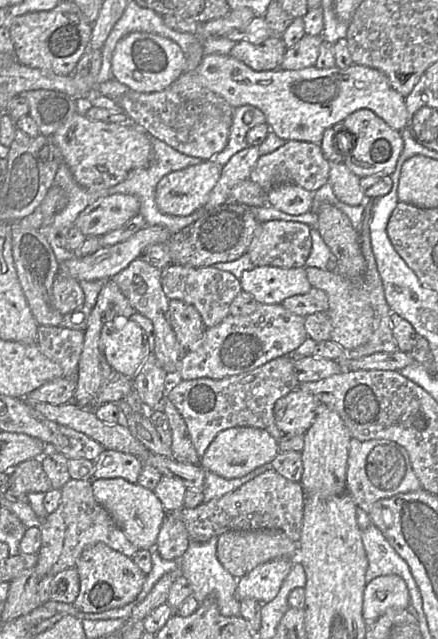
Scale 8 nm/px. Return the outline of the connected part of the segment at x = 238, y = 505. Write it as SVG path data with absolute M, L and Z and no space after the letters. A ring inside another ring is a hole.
M268 469L265 472L254 477L250 481L246 482L245 484L241 485L238 489L232 492L229 492L219 498L212 499L209 502L203 502L195 508L183 507L179 511L171 511L171 512L178 512L180 514L180 518L184 522L188 535L189 535L189 544L190 542L198 542L198 543L206 542L214 536L220 536L221 534L228 532L228 531L232 531L232 530L250 531L250 530L263 530L263 529L280 530L284 532L291 540L298 542L301 536L301 531L302 531L304 503L305 503L305 492L300 482L295 482L289 479L286 479L285 477L277 473L275 470Z

